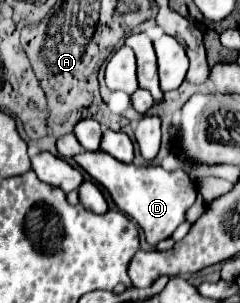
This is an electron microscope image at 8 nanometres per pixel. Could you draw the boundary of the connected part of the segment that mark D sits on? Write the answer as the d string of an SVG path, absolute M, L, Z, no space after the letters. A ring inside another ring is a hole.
M81 152L73 158L95 182L99 182L111 194L117 208L131 216L143 230L145 240L155 248L161 240L169 238L179 224L187 220L187 210L195 204L195 182L183 172L167 172L161 166L135 166L115 160L107 152Z

